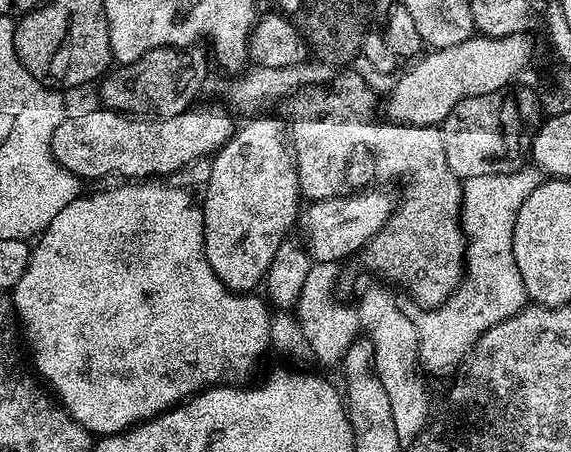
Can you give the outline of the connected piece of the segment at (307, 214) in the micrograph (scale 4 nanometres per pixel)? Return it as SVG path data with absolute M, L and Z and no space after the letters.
M366 188L361 192L350 192L345 196L337 198L325 198L319 202L310 202L301 211L300 230L306 233L304 246L309 251L314 262L341 263L341 258L346 258L349 254L354 255L361 251L366 243L371 242L384 228L384 224L394 213L396 205L395 199L390 199L382 190Z

